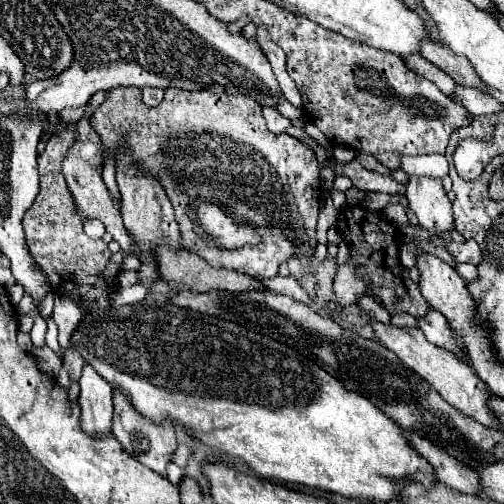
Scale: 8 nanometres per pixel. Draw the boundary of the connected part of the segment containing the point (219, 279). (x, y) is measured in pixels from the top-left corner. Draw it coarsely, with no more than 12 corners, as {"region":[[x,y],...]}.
{"region":[[158,247],[158,271],[192,291],[266,291],[190,251]]}

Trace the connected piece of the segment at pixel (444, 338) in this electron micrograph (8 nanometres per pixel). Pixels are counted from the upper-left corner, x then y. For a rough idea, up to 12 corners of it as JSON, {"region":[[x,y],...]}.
{"region":[[430,307],[418,329],[430,343],[452,351],[462,359],[454,345],[452,329],[440,311]]}

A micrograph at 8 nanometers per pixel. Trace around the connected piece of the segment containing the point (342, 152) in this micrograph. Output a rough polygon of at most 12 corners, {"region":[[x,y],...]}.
{"region":[[336,145],[333,151],[336,161],[341,165],[356,157],[351,147]]}

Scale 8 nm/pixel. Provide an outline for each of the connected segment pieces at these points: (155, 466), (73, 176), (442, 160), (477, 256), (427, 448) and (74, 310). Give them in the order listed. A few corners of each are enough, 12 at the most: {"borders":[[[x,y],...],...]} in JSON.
{"borders":[[[114,391],[114,437],[166,475],[178,447],[172,423],[154,425]],[[88,119],[76,123],[78,139],[62,175],[82,219],[100,219],[124,253],[134,253],[120,205],[102,177],[102,143]],[[444,155],[400,157],[408,175],[448,175]],[[466,239],[444,245],[456,263],[474,263],[482,259],[478,243]],[[406,431],[410,447],[432,465],[436,479],[468,495],[478,479],[462,461]],[[56,295],[52,319],[58,341],[70,347],[70,335],[82,319],[82,309]]]}

